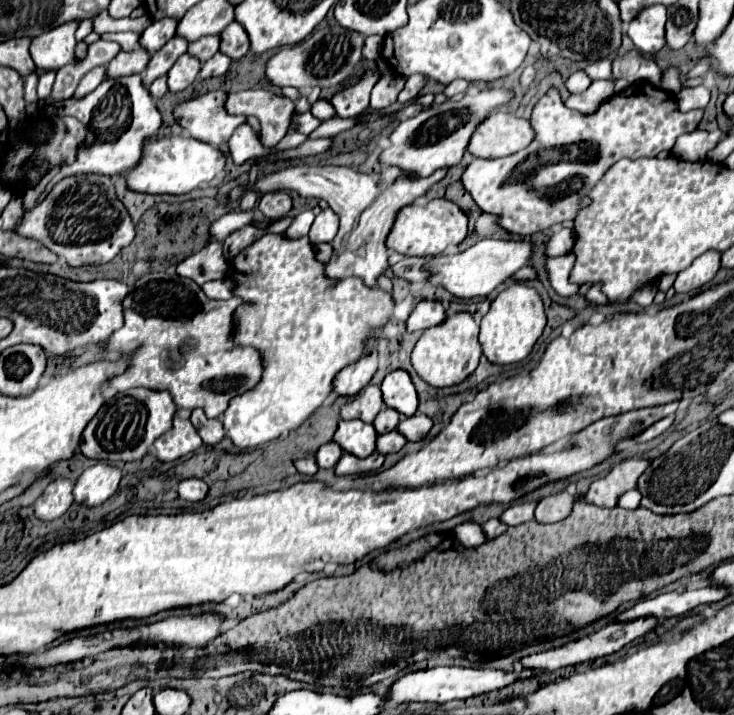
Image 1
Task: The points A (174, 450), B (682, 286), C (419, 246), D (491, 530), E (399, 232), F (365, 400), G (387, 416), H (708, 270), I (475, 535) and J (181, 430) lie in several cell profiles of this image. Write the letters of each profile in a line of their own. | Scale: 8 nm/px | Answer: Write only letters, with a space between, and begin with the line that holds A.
A J
B H
C E
D
F
G
I

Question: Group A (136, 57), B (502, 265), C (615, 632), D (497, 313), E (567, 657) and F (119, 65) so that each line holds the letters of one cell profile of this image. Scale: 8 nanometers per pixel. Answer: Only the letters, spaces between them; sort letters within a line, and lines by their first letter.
A F
B
C E
D

